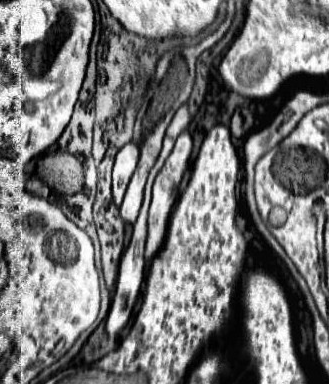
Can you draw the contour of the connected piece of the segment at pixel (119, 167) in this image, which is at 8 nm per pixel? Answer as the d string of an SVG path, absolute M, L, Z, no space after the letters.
M133 142L123 146L115 156L115 166L113 166L113 204L115 206L121 206L123 202L123 194L135 172L137 160L139 160L139 146Z

